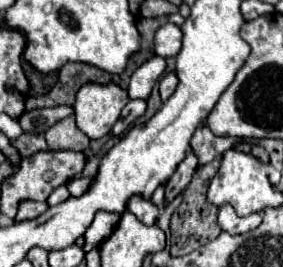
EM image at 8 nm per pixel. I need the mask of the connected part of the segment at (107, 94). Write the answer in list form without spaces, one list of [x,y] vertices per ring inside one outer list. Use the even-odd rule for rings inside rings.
[[[86,83],[76,93],[76,123],[82,133],[90,139],[100,139],[112,131],[114,123],[120,117],[122,107],[130,101],[128,91],[108,83]]]

